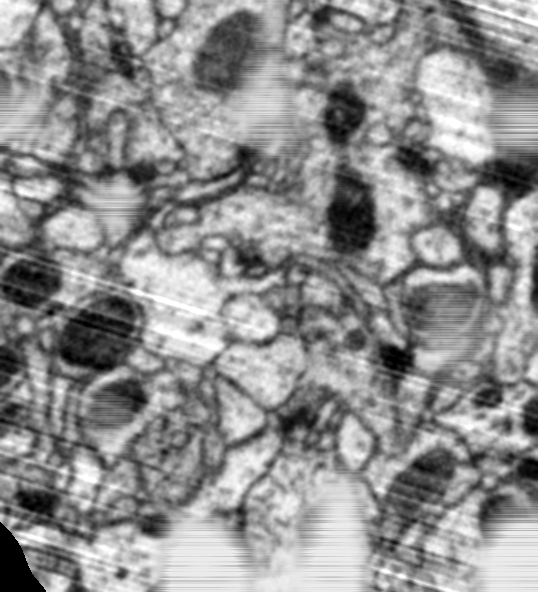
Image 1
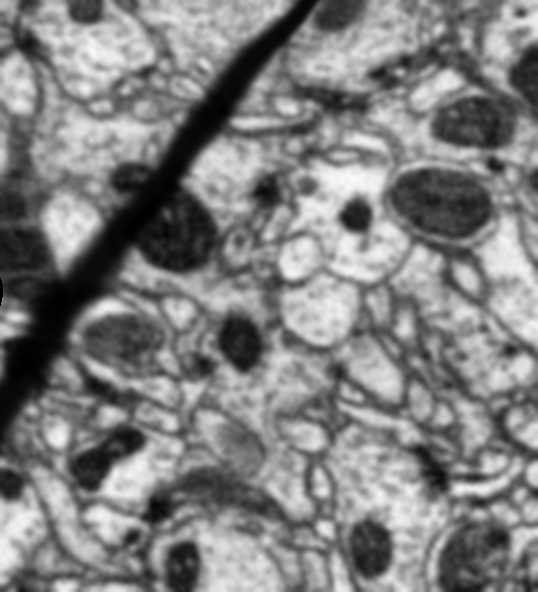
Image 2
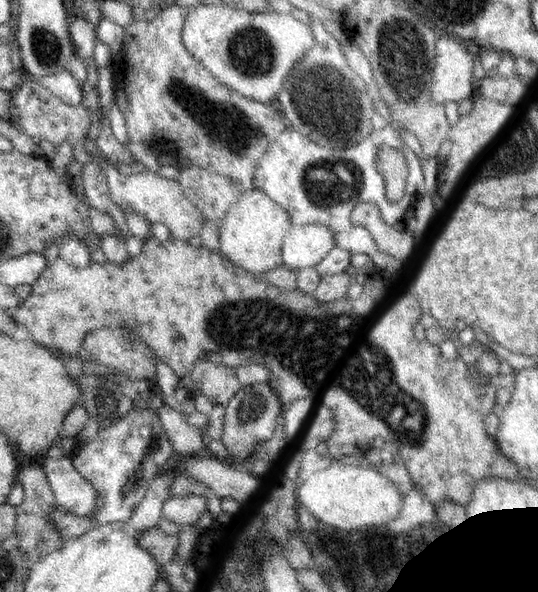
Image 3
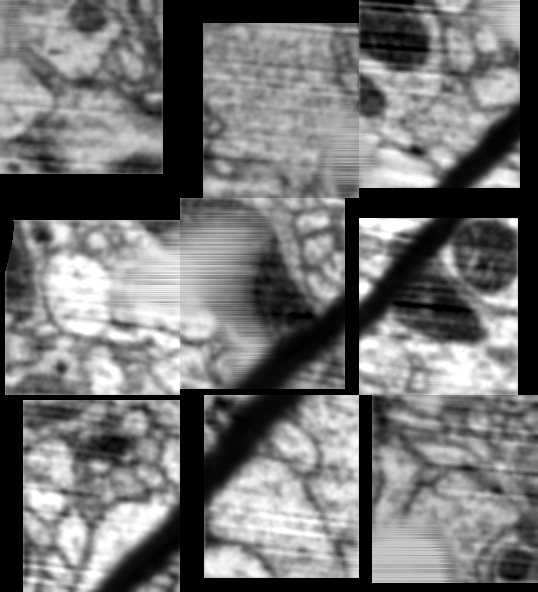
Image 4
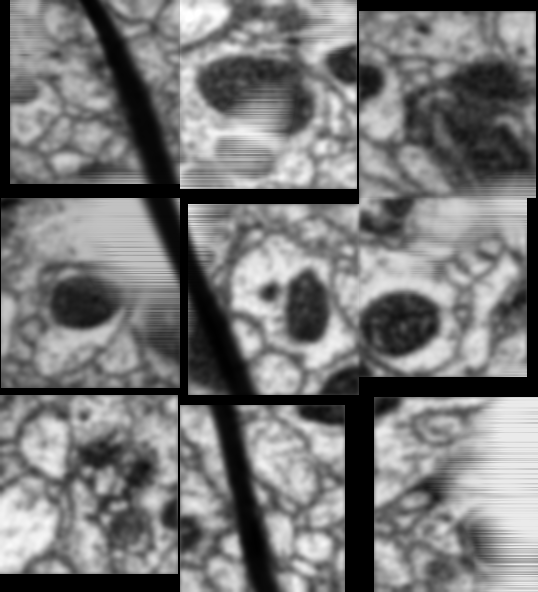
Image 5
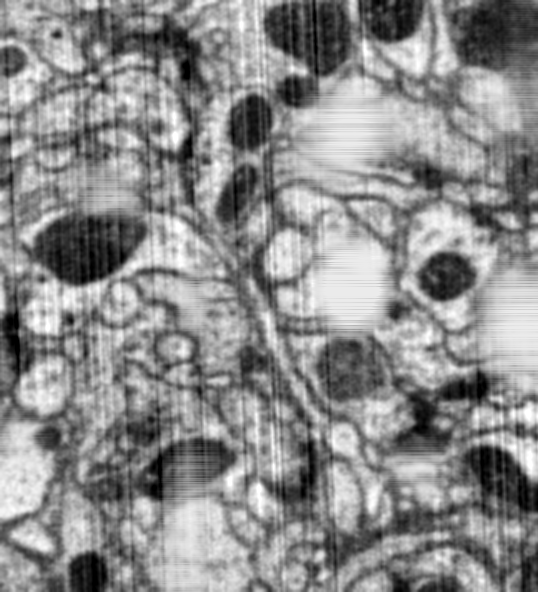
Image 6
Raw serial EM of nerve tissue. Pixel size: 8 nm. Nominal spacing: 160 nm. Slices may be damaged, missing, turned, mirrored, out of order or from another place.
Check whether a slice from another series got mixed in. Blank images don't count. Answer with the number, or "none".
none

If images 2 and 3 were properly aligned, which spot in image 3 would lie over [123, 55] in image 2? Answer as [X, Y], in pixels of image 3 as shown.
[534, 402]

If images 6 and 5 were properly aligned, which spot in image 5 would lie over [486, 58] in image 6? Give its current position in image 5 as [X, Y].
[456, 135]

